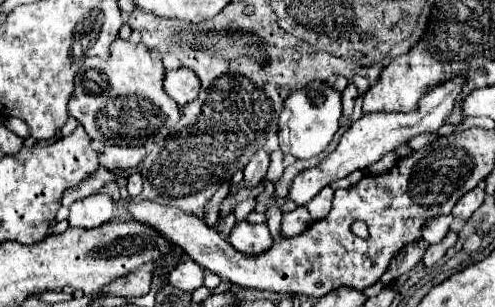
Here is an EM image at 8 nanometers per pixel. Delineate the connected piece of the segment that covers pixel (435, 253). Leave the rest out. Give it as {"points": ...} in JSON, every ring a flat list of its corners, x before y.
{"points":[[448,232,444,240,440,240,438,244,432,244,432,246,426,248,426,252,424,252,424,256,422,256,420,262,422,262,426,268,432,266,432,264,436,264,454,242,456,242,456,232]]}

